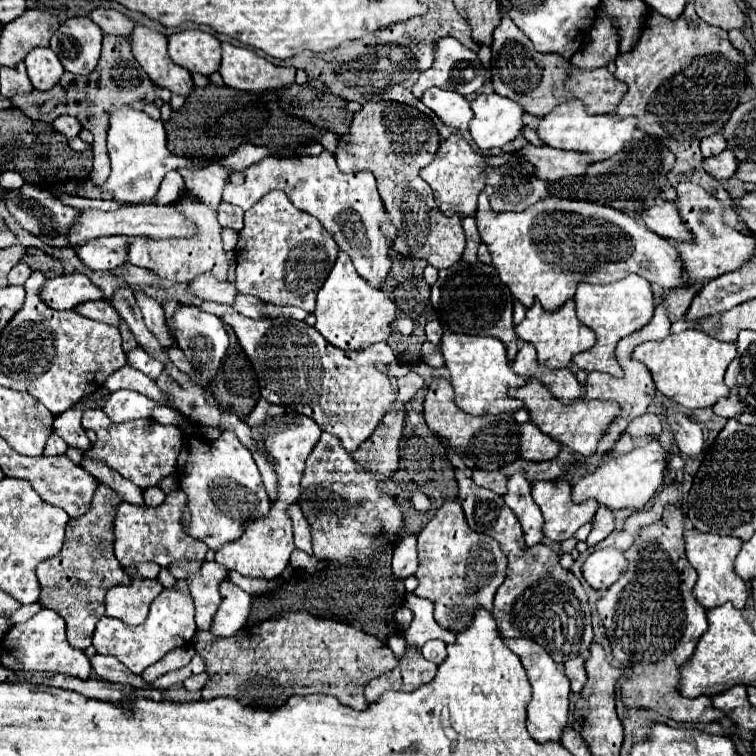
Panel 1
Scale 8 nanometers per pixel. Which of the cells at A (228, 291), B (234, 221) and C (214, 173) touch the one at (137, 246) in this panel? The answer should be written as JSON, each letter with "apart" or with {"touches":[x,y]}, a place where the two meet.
{"A":{"touches":[211,274]},"B":{"touches":[218,221]},"C":{"touches":[202,202]}}

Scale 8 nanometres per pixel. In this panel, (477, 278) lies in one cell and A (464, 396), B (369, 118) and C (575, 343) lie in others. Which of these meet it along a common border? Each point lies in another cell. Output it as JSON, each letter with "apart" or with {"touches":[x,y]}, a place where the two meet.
{"A":{"touches":[475,335]},"B":{"touches":[450,266]},"C":{"touches":[516,334]}}

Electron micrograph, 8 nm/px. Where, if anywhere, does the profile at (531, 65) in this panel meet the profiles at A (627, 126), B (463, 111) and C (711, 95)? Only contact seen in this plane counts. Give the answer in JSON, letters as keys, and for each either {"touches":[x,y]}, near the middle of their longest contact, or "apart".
{"A":{"touches":[583,104]},"B":"apart","C":{"touches":[622,83]}}

